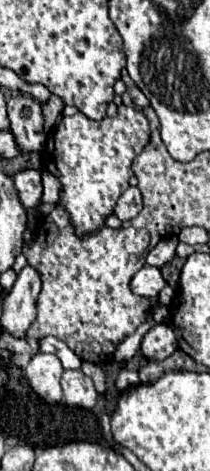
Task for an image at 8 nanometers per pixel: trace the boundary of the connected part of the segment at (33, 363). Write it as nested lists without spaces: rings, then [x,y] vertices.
[[[36,354],[28,362],[24,376],[26,376],[28,384],[32,386],[32,390],[46,402],[60,402],[62,400],[62,388],[60,388],[62,364],[58,362],[58,356]]]

